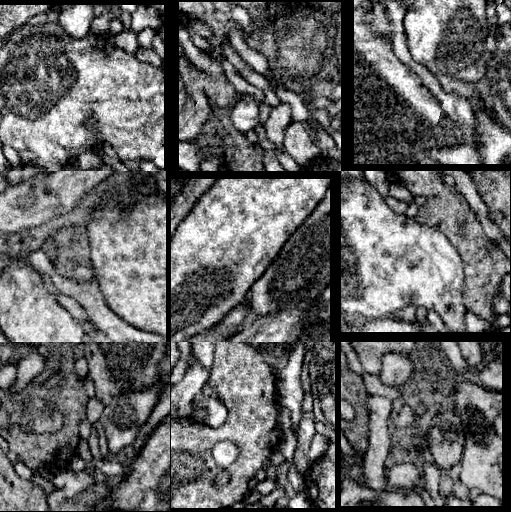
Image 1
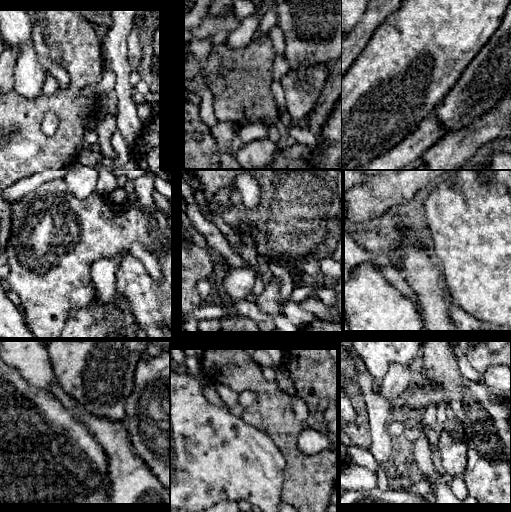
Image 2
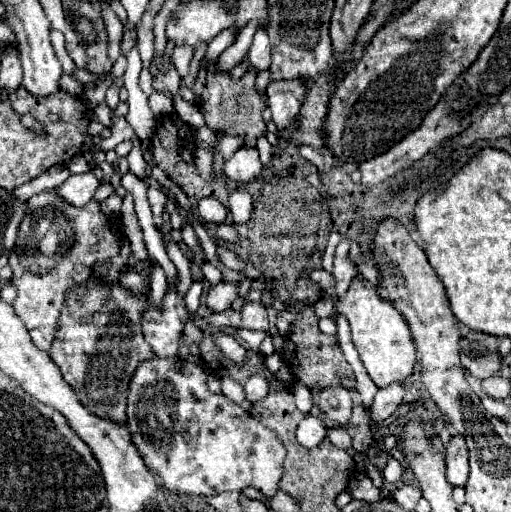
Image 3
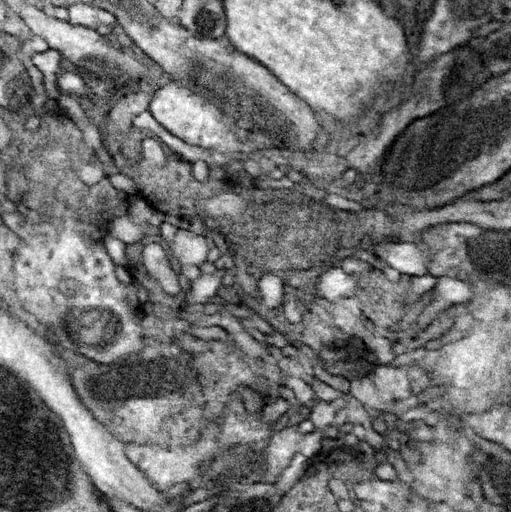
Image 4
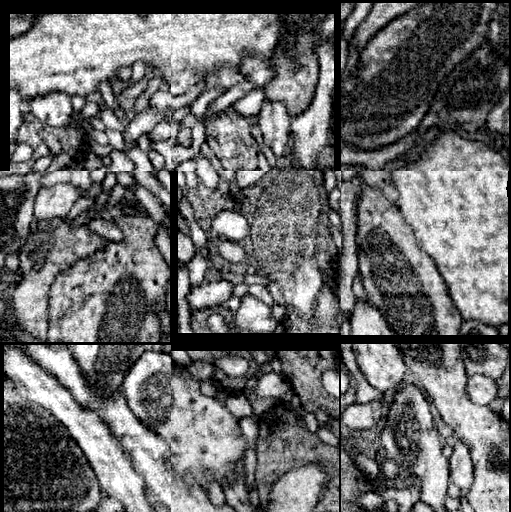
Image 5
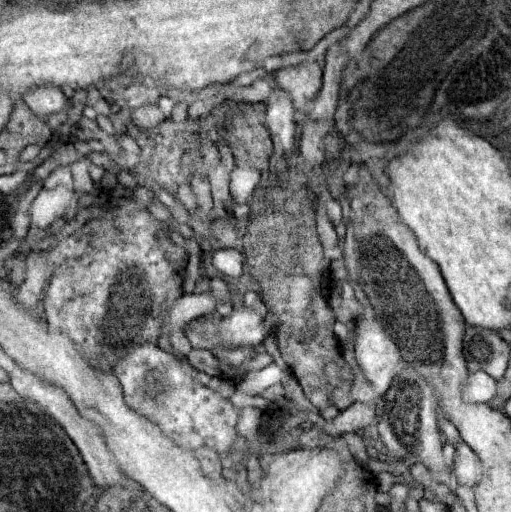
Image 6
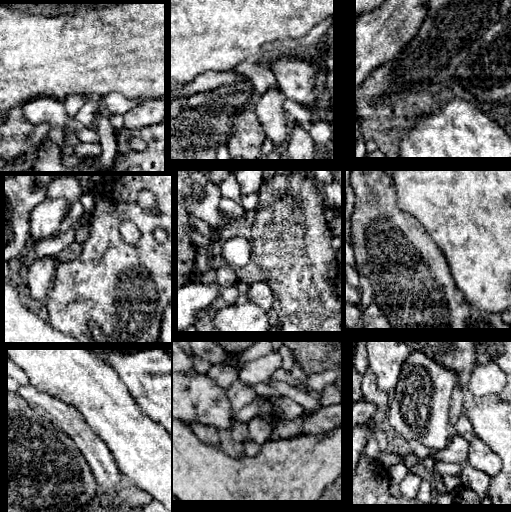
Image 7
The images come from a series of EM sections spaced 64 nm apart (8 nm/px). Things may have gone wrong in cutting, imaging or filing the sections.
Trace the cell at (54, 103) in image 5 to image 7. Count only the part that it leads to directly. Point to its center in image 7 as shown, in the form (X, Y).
(44, 111)

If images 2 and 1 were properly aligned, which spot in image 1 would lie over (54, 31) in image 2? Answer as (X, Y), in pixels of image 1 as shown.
(227, 365)

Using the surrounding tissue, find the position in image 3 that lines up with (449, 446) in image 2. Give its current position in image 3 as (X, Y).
(450, 456)

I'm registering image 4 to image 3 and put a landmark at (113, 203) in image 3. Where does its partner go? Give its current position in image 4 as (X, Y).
(280, 406)

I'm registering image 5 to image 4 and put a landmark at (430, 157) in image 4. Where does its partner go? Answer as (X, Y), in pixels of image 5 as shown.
(384, 105)

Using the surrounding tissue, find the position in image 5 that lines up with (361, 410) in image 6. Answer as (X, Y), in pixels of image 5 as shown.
(359, 412)

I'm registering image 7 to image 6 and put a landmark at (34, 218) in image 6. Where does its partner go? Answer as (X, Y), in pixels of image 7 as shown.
(38, 222)

